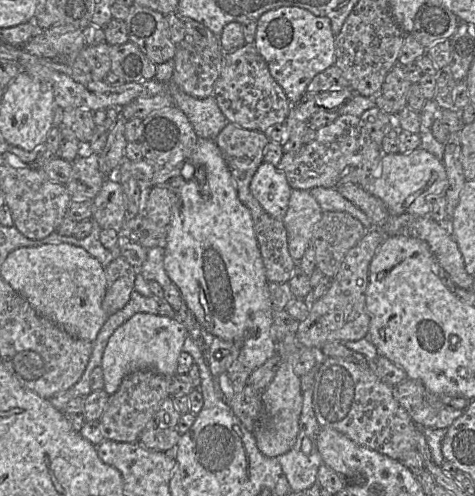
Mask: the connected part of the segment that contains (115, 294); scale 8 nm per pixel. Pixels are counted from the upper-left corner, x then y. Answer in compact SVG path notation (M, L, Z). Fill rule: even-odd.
M116 255L105 268L105 273L107 289L102 308L111 316L129 302L139 270L133 268L122 256Z

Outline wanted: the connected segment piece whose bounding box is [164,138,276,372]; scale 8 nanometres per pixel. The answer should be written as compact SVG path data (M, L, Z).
M199 138L187 161L194 165L196 171L202 170L205 179L194 177L174 190L177 200L164 247L164 268L202 328L239 347L239 361L253 372L276 354L276 344L272 339L274 308L251 213L238 198L235 183L215 140Z

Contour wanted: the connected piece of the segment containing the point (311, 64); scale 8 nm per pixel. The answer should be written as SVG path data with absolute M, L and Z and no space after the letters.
M280 7L264 13L257 21L255 47L266 61L269 71L287 98L296 104L312 79L335 65L335 38L328 17L315 16L296 7Z

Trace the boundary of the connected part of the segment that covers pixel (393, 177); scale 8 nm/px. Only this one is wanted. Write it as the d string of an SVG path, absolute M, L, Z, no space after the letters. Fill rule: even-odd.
M417 148L410 153L383 154L380 176L370 179L362 188L380 198L392 215L410 213L430 216L432 203L441 195L445 195L447 174L440 159L422 148Z

